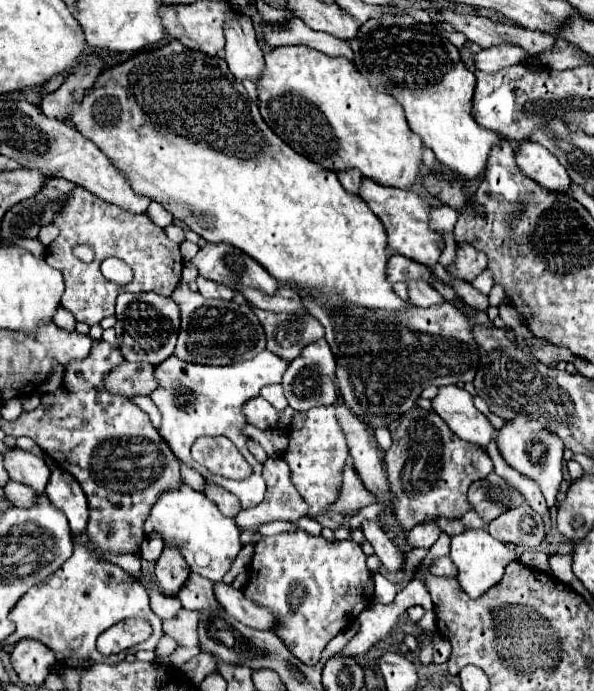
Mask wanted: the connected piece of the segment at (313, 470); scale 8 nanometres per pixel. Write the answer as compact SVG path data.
M317 406L309 412L295 412L289 428L289 448L283 452L283 458L289 464L291 480L303 500L309 504L311 514L317 514L331 504L339 494L341 468L349 458L349 446L337 422L335 406Z

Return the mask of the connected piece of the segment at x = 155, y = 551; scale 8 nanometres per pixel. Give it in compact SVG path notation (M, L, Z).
M147 538L143 544L141 544L141 556L145 560L157 560L159 554L163 552L163 542L161 540L155 540L155 538Z

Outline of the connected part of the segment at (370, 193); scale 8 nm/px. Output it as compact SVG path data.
M363 178L359 194L369 204L369 208L377 214L377 218L383 222L387 236L389 236L389 248L393 252L397 252L397 254L401 254L413 262L425 264L427 268L433 268L437 264L437 258L441 254L439 242L445 240L445 234L429 228L431 204L423 196L419 196L411 190L403 190L403 188L381 186L381 184L371 182L367 178Z

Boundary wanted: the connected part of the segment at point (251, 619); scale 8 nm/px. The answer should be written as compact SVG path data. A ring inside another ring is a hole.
M215 582L215 598L225 608L225 612L239 622L257 628L257 630L273 630L275 628L275 616L273 612L255 606L251 600L243 596L241 590L235 590L233 586L225 582Z

